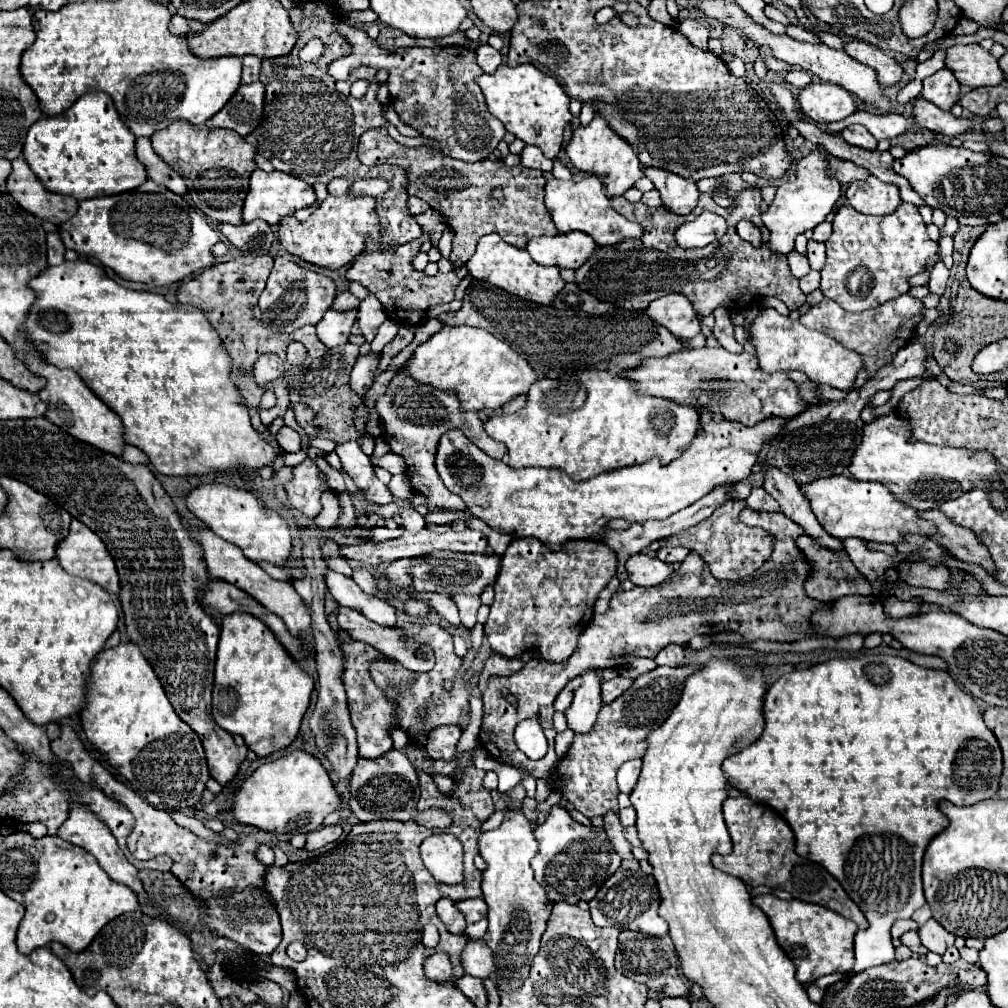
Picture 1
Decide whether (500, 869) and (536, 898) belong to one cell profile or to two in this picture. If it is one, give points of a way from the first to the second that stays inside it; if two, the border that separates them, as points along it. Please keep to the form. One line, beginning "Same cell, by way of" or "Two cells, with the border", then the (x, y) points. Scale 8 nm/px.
Same cell, by way of (517, 884)

